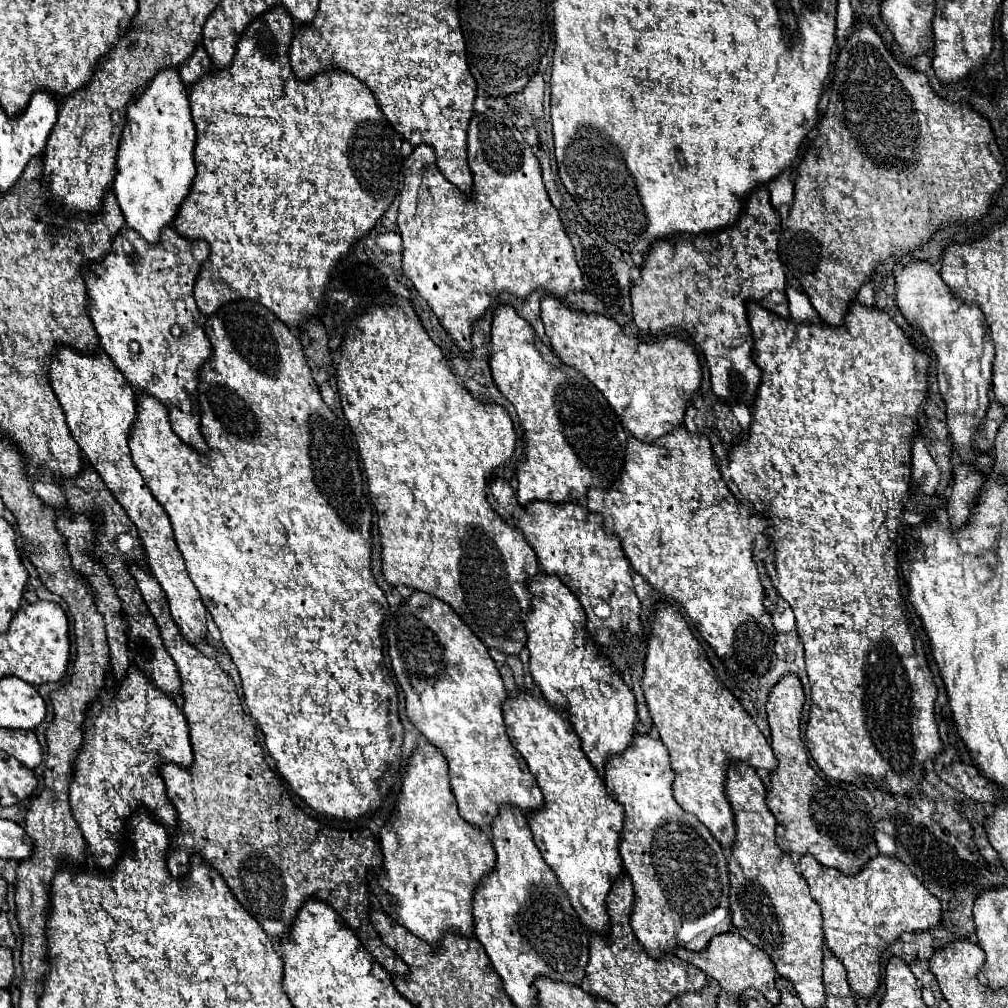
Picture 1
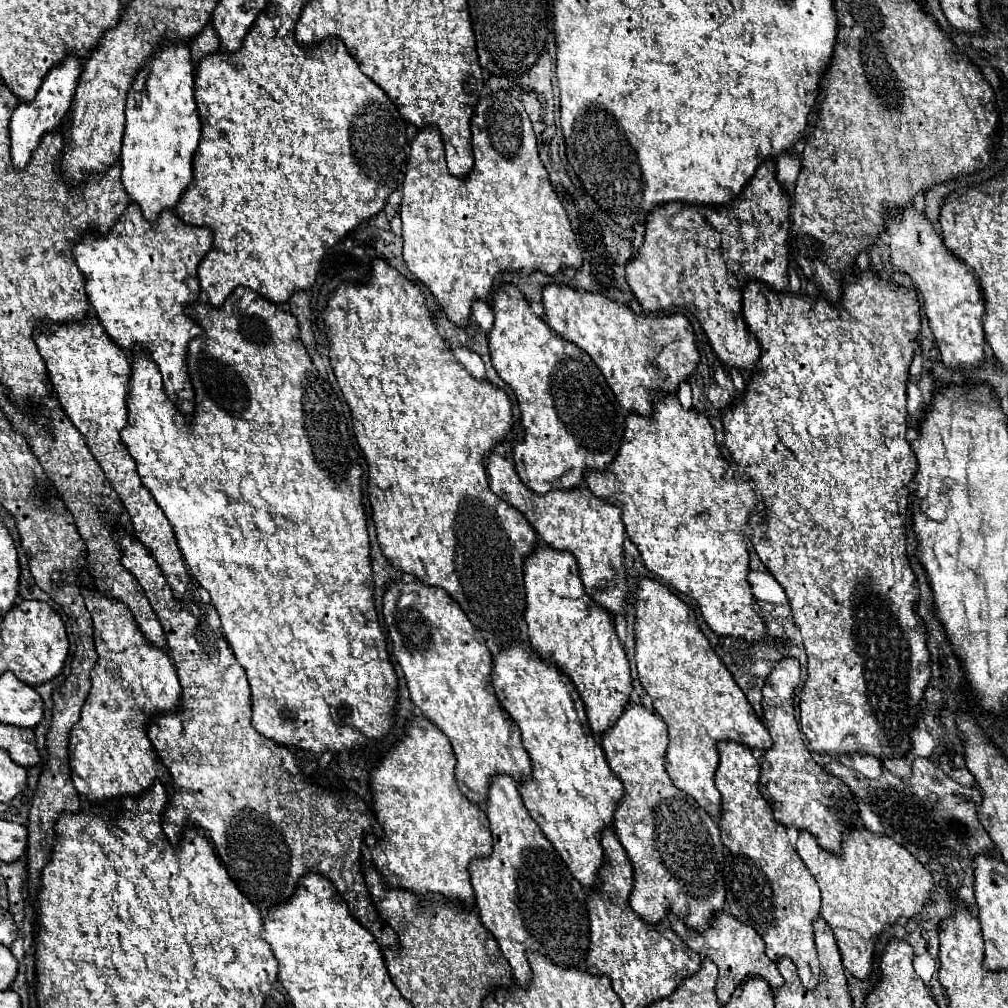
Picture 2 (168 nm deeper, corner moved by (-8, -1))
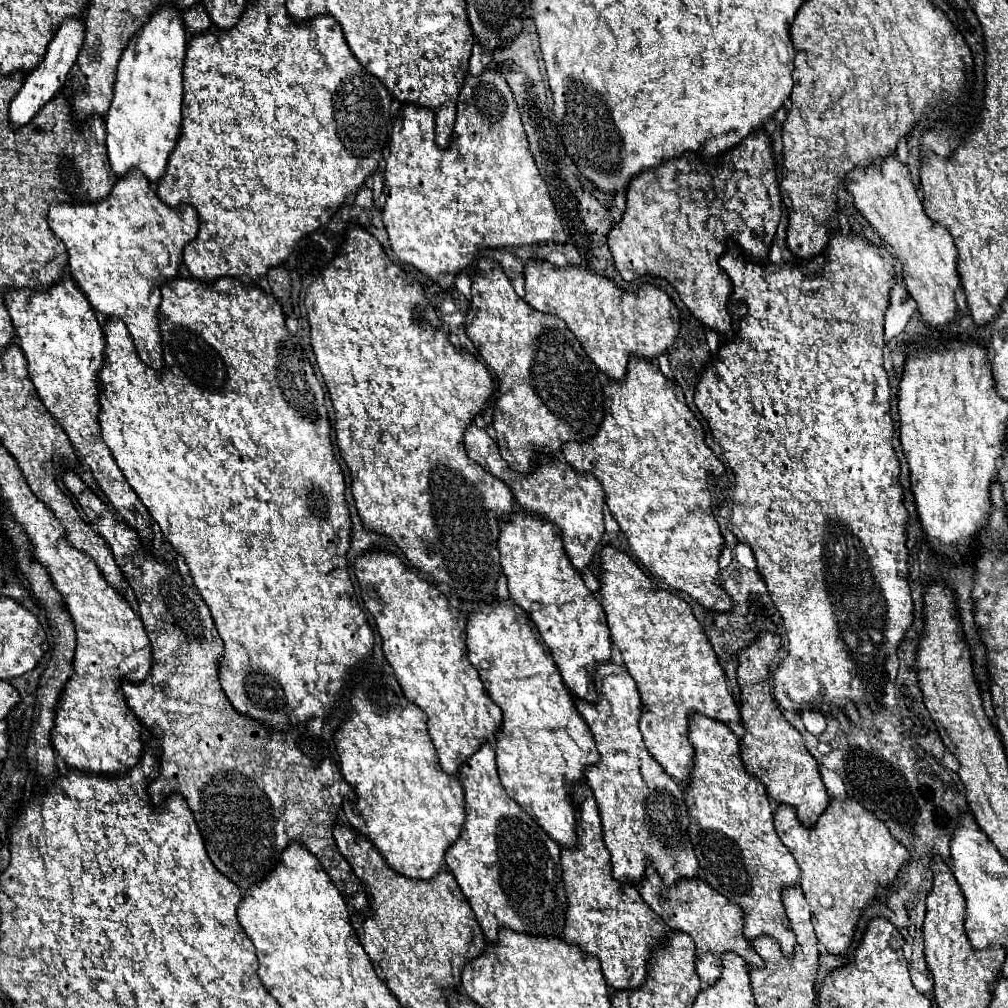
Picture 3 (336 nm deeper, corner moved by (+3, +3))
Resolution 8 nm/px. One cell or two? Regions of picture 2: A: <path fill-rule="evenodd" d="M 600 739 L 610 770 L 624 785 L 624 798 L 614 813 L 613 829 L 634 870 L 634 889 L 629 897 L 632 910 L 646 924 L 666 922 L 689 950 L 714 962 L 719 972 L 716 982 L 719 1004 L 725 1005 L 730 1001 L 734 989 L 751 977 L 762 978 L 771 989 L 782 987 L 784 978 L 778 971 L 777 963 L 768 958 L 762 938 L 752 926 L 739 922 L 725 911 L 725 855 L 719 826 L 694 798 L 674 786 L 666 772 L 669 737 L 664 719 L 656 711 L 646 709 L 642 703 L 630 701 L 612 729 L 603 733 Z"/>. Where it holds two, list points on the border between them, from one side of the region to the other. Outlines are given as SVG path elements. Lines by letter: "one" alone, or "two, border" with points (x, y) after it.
A: two, border (724, 911), (720, 911), (710, 926), (702, 932), (695, 931), (672, 915), (666, 921)

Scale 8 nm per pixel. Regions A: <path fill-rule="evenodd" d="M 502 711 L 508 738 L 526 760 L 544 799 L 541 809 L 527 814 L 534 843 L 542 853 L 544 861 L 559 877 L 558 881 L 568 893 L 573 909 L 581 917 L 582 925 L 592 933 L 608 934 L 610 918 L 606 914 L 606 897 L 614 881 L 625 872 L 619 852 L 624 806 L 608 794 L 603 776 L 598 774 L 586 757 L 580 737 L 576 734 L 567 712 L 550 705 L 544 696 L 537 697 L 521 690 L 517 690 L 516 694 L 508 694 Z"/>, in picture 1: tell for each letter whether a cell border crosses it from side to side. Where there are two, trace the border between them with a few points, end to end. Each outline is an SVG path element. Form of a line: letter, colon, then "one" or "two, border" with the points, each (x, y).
A: one

